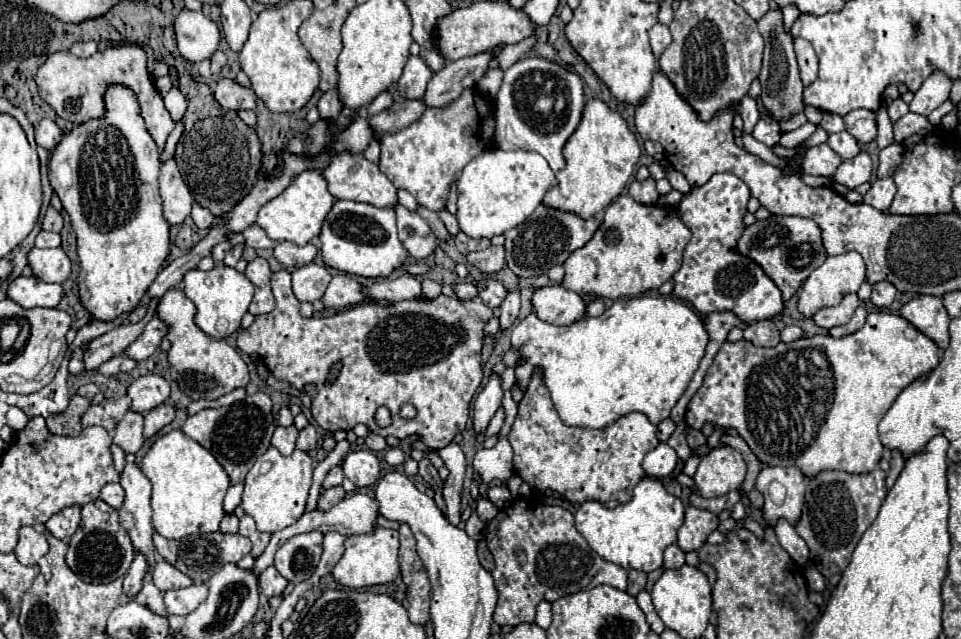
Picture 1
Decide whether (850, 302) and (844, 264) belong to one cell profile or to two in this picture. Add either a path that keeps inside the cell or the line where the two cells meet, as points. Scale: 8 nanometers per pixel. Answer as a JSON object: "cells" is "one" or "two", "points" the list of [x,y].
{"cells":"two","points":[[813,319],[814,314],[816,314],[818,310],[821,310],[825,307],[837,306],[842,301],[842,298],[846,296],[846,294],[856,293]]}

